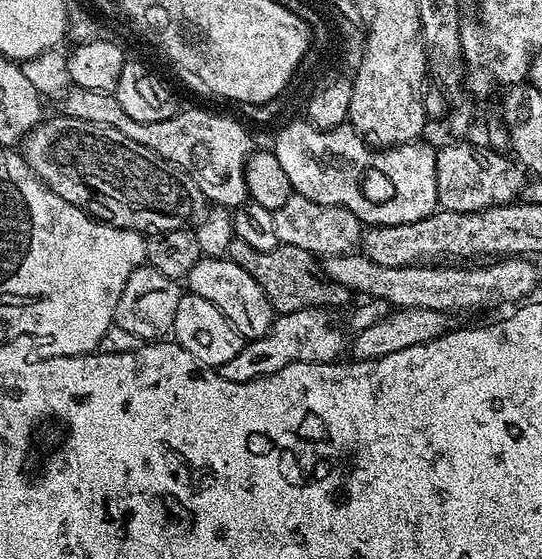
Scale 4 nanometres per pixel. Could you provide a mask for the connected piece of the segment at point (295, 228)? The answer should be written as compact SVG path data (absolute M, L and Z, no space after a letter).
M292 195L286 198L286 203L278 206L278 210L272 213L274 218L274 230L278 234L281 244L286 246L298 246L298 250L306 250L311 256L323 258L325 256L341 256L347 252L357 251L362 244L362 225L358 217L350 214L348 208L334 206L333 204L319 204L305 196Z

